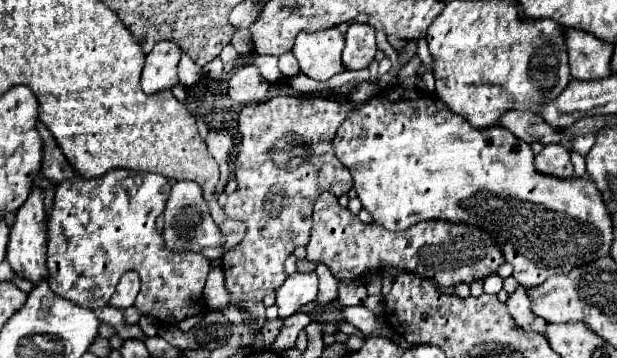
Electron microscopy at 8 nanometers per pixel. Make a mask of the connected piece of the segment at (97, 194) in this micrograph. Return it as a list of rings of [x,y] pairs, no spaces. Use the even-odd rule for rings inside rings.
[[[112,169],[102,177],[82,179],[74,177],[56,187],[54,211],[50,215],[50,231],[48,231],[48,261],[46,269],[50,269],[48,285],[50,289],[80,307],[96,309],[104,307],[110,301],[114,285],[120,281],[122,273],[134,269],[140,275],[141,288],[134,306],[141,315],[154,317],[160,323],[178,323],[188,315],[196,315],[204,311],[206,303],[202,297],[202,289],[210,271],[210,261],[204,255],[191,251],[168,251],[164,247],[162,235],[156,229],[156,219],[162,215],[166,201],[170,195],[170,183],[166,177],[158,173],[142,173],[128,169]]]

